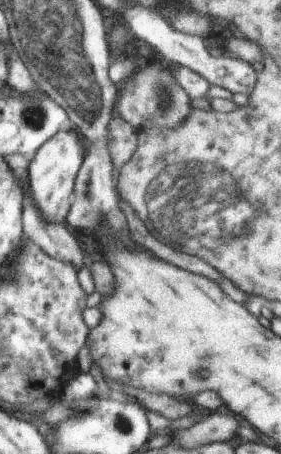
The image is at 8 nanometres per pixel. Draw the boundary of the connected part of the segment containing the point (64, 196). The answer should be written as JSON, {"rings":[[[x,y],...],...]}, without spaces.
{"rings":[[[73,127],[73,129],[56,134],[30,158],[29,186],[46,224],[64,225],[74,201],[76,178],[87,157],[86,148],[82,146],[82,140],[80,140],[80,134],[75,130],[76,128]]]}

